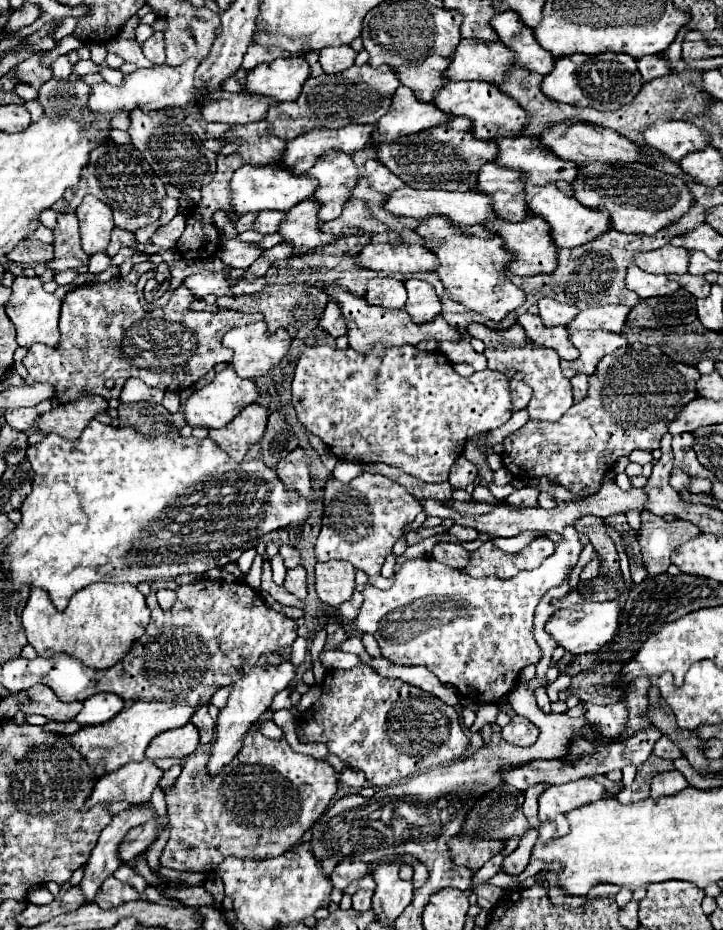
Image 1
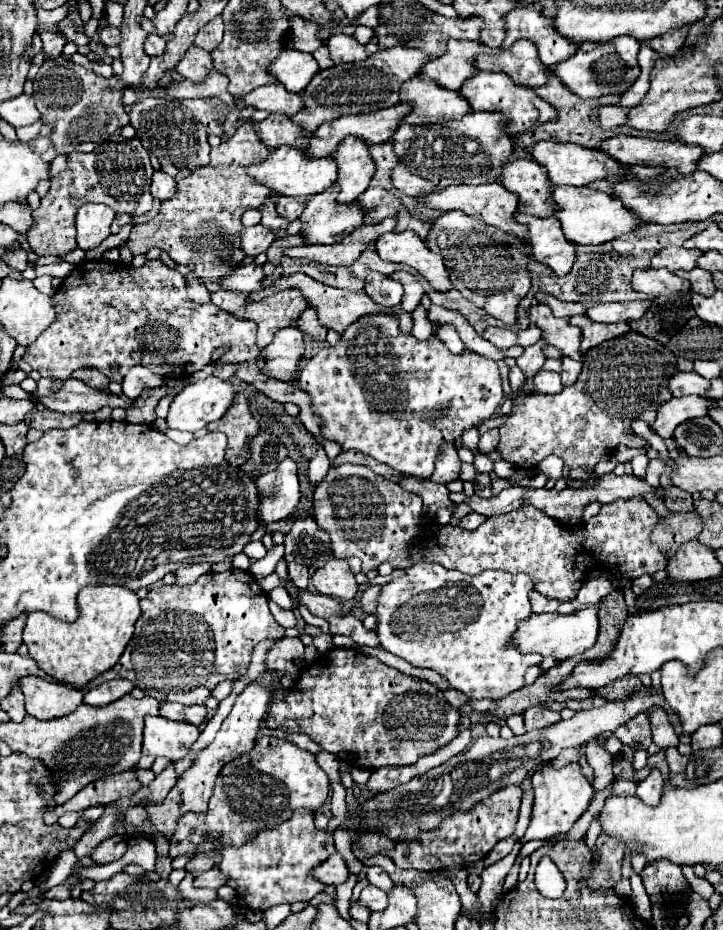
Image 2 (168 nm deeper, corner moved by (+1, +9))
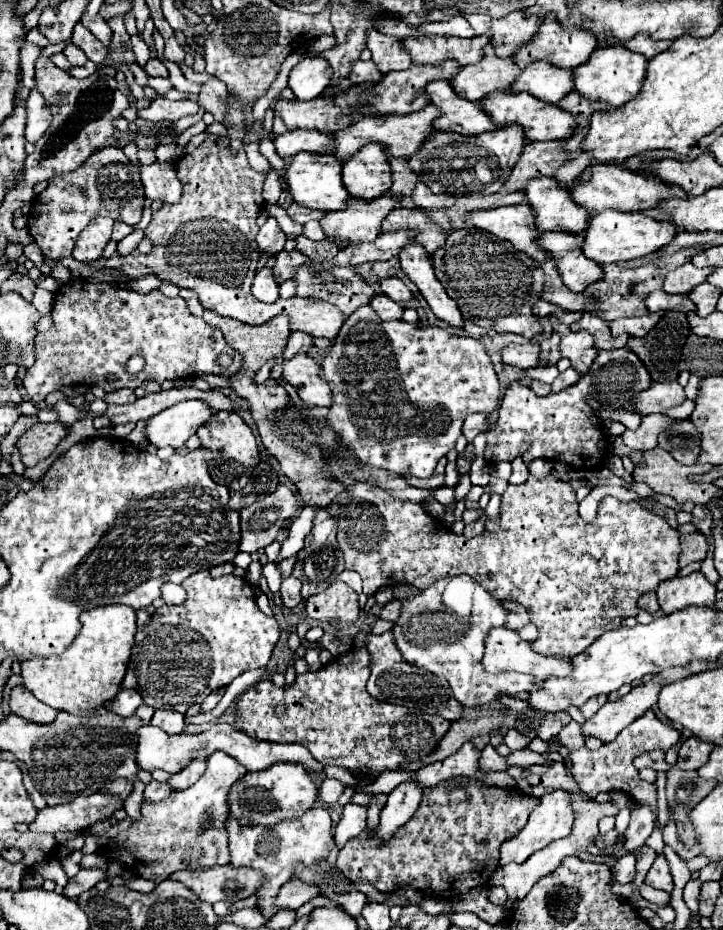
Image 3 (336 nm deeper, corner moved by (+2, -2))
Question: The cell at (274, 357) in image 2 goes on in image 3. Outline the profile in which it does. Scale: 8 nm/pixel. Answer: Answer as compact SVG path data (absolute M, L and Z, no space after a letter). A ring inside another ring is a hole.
M297 354L283 364L283 378L297 390L299 398L311 406L329 406L331 388L321 376L321 366L307 354Z

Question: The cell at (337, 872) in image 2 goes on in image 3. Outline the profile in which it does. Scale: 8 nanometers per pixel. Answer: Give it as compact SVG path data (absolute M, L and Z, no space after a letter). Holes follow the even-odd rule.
M291 880L281 886L275 904L277 904L277 908L297 910L299 906L303 906L305 902L309 902L315 896L317 896L317 886L309 886L301 880Z

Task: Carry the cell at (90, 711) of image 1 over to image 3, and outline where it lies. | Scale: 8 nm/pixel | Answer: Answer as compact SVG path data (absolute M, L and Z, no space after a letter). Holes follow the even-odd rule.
M121 690L121 692L117 694L117 698L115 698L107 708L125 718L125 716L135 714L135 710L137 710L141 704L143 704L141 694L133 692L133 690Z

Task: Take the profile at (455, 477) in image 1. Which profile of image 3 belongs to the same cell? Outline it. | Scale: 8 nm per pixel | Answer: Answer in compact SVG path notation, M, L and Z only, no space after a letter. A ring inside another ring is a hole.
M441 458L437 462L437 468L433 472L433 476L429 480L419 480L415 476L403 476L407 480L407 484L413 484L417 488L427 488L427 490L435 490L435 488L441 488L445 486L445 464L447 464L447 458Z

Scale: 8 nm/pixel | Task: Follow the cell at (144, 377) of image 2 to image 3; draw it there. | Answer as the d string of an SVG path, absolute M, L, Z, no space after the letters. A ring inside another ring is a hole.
M117 390L117 392L111 392L111 394L105 394L105 402L107 404L127 404L127 402L131 402L129 398L131 398L131 390Z

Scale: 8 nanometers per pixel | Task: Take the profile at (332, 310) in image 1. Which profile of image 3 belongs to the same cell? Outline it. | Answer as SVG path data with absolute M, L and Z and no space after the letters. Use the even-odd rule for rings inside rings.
M293 332L283 350L283 360L291 360L293 356L297 356L297 352L311 352L311 350L313 350L313 338L307 336L305 332Z

